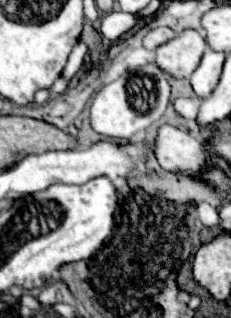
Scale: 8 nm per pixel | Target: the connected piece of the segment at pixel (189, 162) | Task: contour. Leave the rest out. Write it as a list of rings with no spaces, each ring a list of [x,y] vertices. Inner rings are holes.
[[[168,124],[158,128],[154,156],[158,164],[170,172],[198,172],[198,168],[202,168],[200,140]]]

